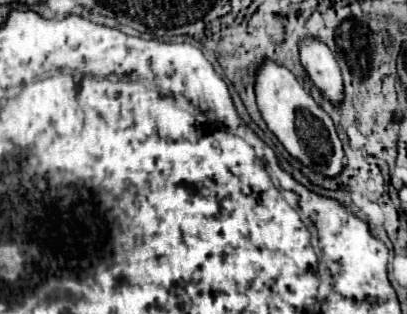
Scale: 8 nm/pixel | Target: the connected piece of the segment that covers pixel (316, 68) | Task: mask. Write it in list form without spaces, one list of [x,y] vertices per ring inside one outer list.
[[[301,38],[299,40],[301,64],[307,70],[313,84],[323,92],[327,100],[339,104],[343,98],[343,80],[339,64],[331,54],[329,46],[323,46],[319,38]]]

